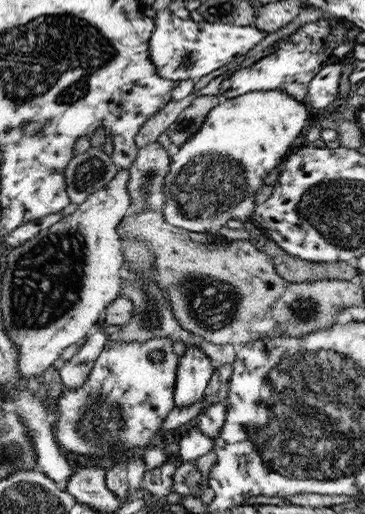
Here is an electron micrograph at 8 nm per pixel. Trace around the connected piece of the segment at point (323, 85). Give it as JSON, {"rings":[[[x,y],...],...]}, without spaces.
{"rings":[[[341,61],[325,66],[309,84],[307,101],[311,108],[326,108],[338,96],[338,86],[342,78],[343,64]]]}

